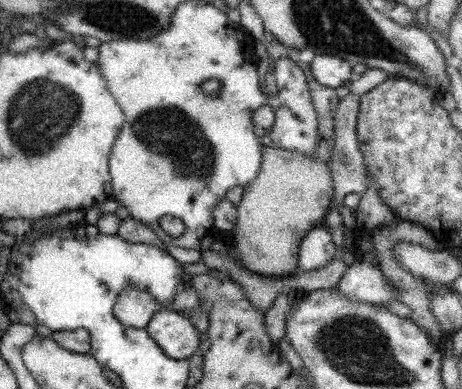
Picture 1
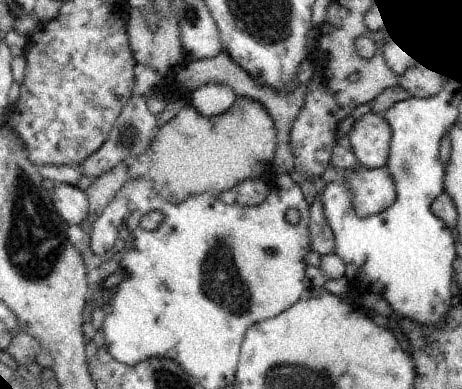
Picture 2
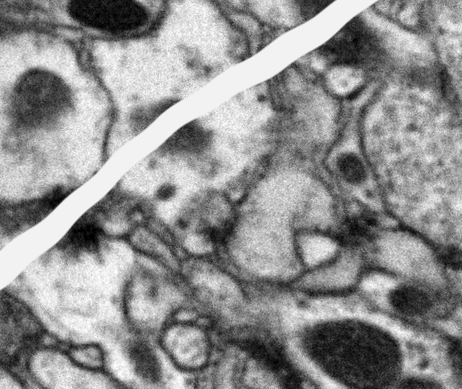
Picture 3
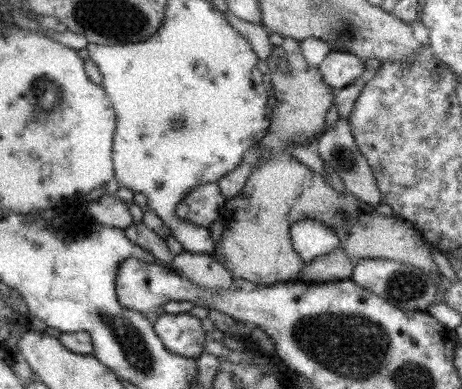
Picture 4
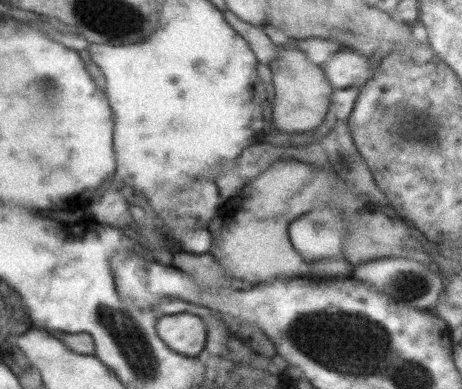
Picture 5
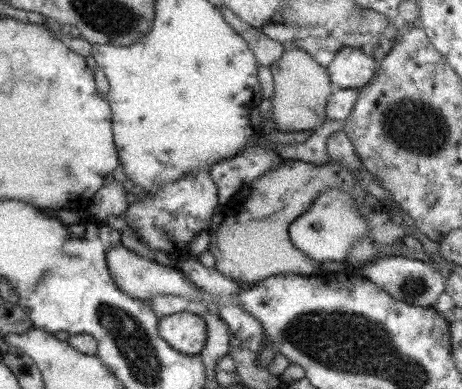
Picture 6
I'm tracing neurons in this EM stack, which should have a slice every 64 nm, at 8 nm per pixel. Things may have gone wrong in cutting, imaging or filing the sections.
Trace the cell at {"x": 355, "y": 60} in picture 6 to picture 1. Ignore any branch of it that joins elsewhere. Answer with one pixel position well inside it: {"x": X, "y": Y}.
{"x": 333, "y": 72}

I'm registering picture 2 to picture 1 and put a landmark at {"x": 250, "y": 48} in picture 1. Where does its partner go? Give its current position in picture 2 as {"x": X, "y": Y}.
{"x": 111, "y": 280}

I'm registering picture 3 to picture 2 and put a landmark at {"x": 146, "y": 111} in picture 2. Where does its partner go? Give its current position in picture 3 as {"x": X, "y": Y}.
{"x": 357, "y": 199}

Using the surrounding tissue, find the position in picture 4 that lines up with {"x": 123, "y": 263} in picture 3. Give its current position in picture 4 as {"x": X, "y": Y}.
{"x": 117, "y": 255}

